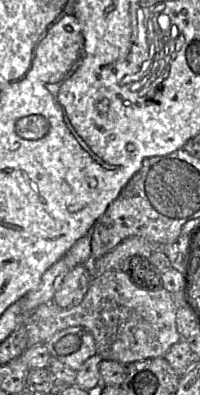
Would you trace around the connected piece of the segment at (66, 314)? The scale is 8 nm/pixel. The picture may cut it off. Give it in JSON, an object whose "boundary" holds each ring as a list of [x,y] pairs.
{"boundary":[[[122,270],[107,271],[94,275],[83,300],[72,308],[61,308],[53,302],[40,305],[24,322],[28,332],[28,348],[45,344],[56,332],[71,326],[87,328],[93,335],[96,354],[102,360],[113,360],[123,365],[148,358],[164,357],[172,345],[182,340],[176,328],[177,307],[173,294],[163,287],[142,289],[135,285],[127,272]]]}

